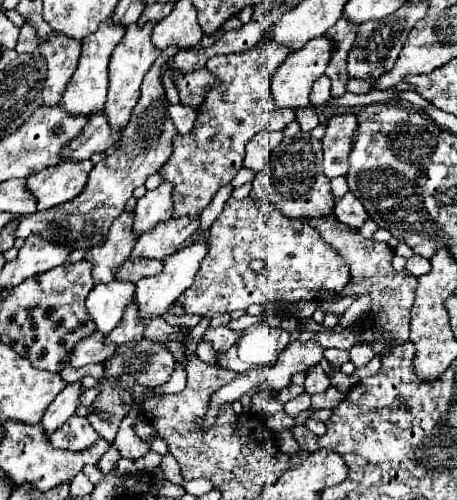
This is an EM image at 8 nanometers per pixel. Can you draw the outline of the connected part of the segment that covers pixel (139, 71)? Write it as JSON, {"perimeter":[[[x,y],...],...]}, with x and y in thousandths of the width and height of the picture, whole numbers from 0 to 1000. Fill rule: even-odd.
{"perimeter":[[[344,42],[335,46],[291,46],[278,54],[278,66],[269,70],[265,86],[252,94],[243,122],[239,122],[239,190],[234,190],[234,206],[230,206],[230,226],[239,234],[239,246],[252,262],[260,262],[265,254],[274,254],[274,246],[282,242],[282,230],[291,222],[291,214],[300,210],[304,198],[304,174],[313,154],[322,150],[326,134],[339,126],[339,118],[352,110],[352,102],[344,102],[344,94],[335,94],[330,82],[330,62],[344,50]]]}

